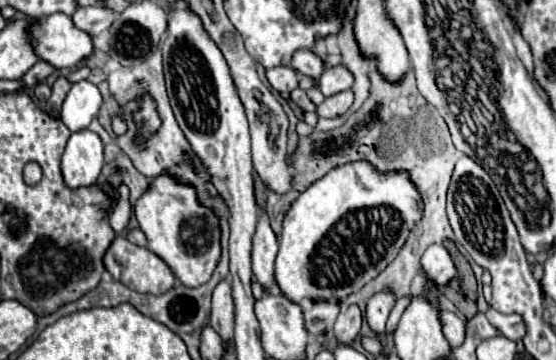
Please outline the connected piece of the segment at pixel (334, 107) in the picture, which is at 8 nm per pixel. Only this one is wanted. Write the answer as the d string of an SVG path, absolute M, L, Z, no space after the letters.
M345 90L345 92L339 92L339 94L333 94L333 96L325 98L317 106L315 112L321 118L337 118L337 116L343 116L349 110L351 104L353 104L353 92Z

